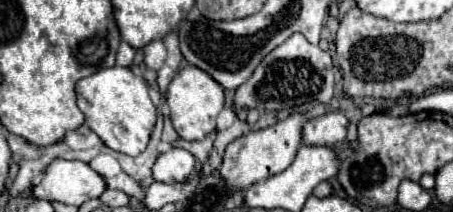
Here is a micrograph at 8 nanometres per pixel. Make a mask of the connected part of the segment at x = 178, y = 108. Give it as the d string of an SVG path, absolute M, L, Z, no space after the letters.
M184 66L178 76L174 76L174 80L170 82L166 100L170 106L170 120L178 136L182 140L204 140L216 130L216 116L224 108L224 90L200 68Z

